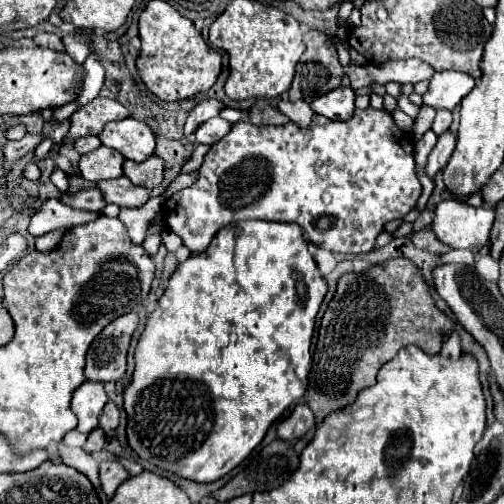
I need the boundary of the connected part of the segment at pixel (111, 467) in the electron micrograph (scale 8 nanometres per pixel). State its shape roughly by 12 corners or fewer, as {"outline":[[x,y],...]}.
{"outline":[[119,461],[99,465],[107,497],[129,477]]}

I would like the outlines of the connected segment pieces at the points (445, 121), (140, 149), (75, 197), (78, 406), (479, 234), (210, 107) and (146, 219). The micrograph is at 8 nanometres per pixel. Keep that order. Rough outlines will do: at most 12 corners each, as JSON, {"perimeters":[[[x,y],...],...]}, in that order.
{"perimeters":[[[439,109],[433,131],[445,133],[451,125],[451,111]],[[133,117],[109,123],[101,143],[135,163],[155,153],[153,131]],[[95,187],[65,191],[59,201],[73,209],[101,213],[107,205]],[[85,381],[71,401],[77,429],[99,427],[107,403],[103,383]],[[459,199],[435,207],[431,229],[451,249],[477,253],[493,209]],[[217,99],[193,107],[185,123],[185,135],[193,135],[201,123],[225,109]],[[167,195],[151,197],[139,209],[121,209],[131,241],[143,243],[151,219]]]}

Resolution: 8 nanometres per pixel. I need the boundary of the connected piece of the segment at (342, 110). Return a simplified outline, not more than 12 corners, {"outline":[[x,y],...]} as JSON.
{"outline":[[337,87],[315,99],[311,109],[333,121],[355,111],[351,87]]}

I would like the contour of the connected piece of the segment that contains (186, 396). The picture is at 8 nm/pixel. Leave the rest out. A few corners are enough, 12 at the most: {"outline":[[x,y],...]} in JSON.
{"outline":[[297,223],[179,263],[131,449],[211,483],[307,389],[327,281]]}

